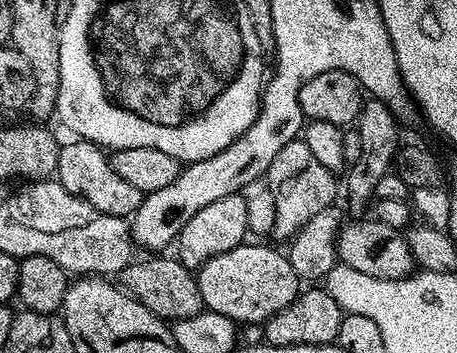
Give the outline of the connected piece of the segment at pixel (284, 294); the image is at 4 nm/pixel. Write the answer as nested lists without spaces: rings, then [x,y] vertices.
[[[243,243],[205,261],[196,276],[203,306],[211,313],[219,313],[236,323],[258,321],[264,323],[276,311],[288,307],[298,298],[300,282],[285,252],[269,249],[266,243]]]

